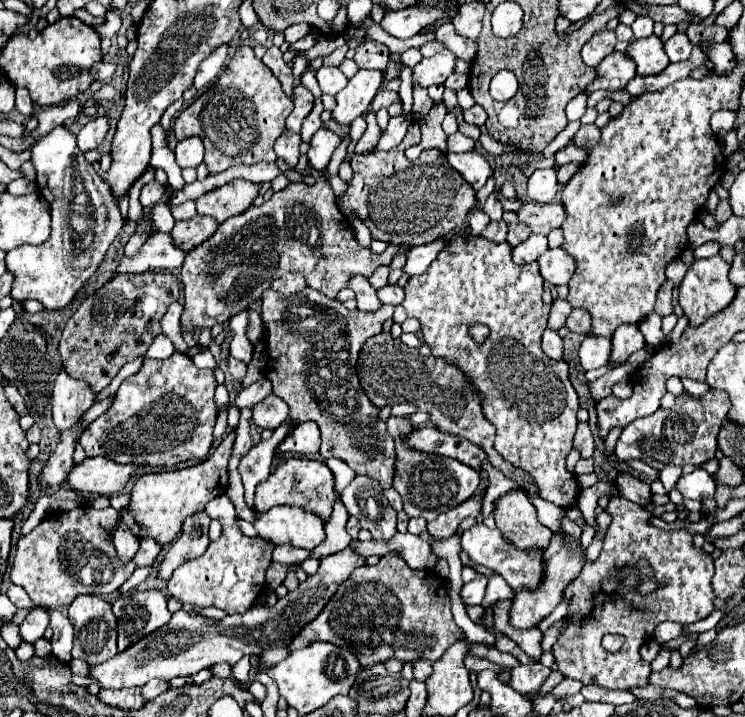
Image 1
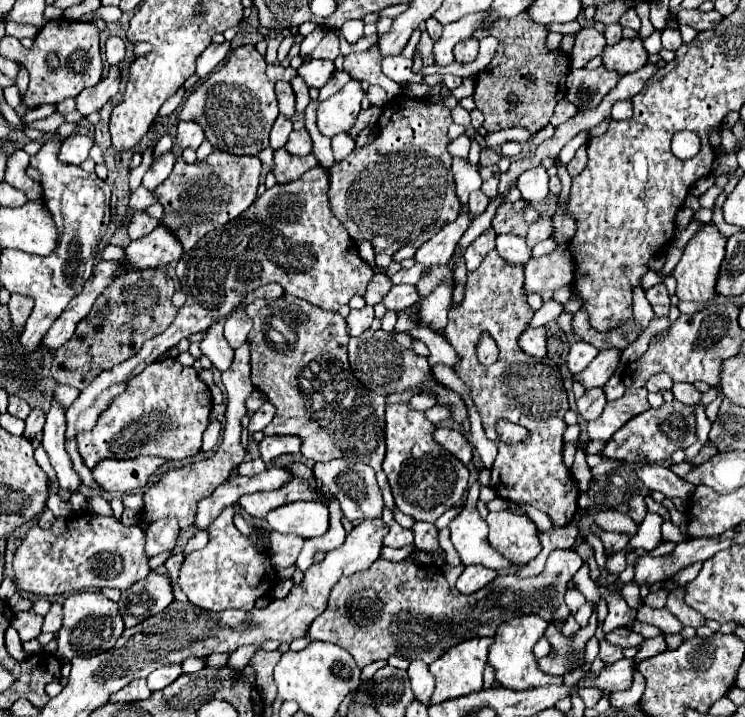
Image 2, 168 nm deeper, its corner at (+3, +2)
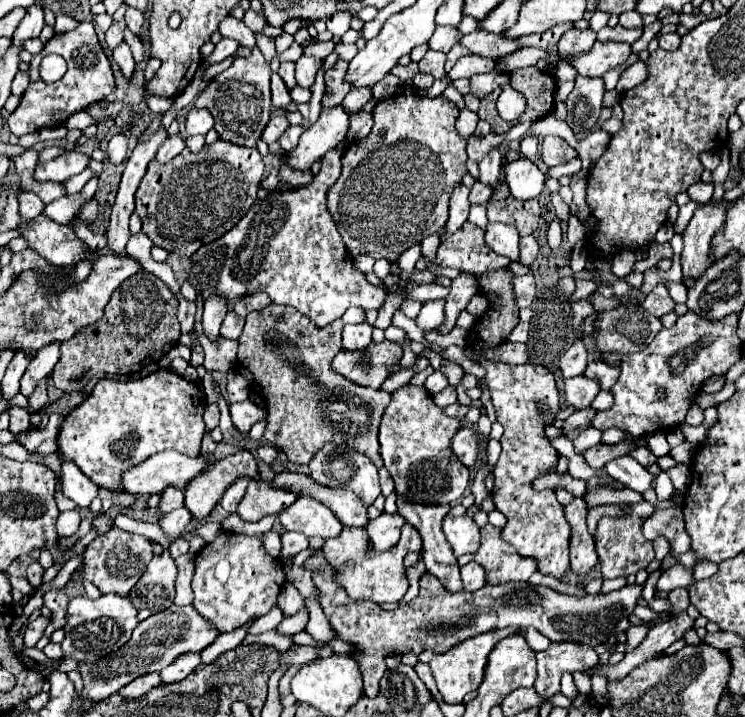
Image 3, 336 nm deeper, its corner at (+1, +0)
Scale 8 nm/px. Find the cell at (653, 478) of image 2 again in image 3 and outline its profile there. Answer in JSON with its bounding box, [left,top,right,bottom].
[606,456,652,492]

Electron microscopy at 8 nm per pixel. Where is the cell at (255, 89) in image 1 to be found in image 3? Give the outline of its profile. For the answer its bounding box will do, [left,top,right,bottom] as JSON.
[194,48,270,146]

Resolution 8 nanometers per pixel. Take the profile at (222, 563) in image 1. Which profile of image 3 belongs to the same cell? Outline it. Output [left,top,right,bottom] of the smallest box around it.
[192,532,284,632]

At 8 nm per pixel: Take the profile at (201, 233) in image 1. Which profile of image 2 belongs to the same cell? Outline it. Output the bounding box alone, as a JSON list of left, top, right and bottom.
[126,226,182,268]

